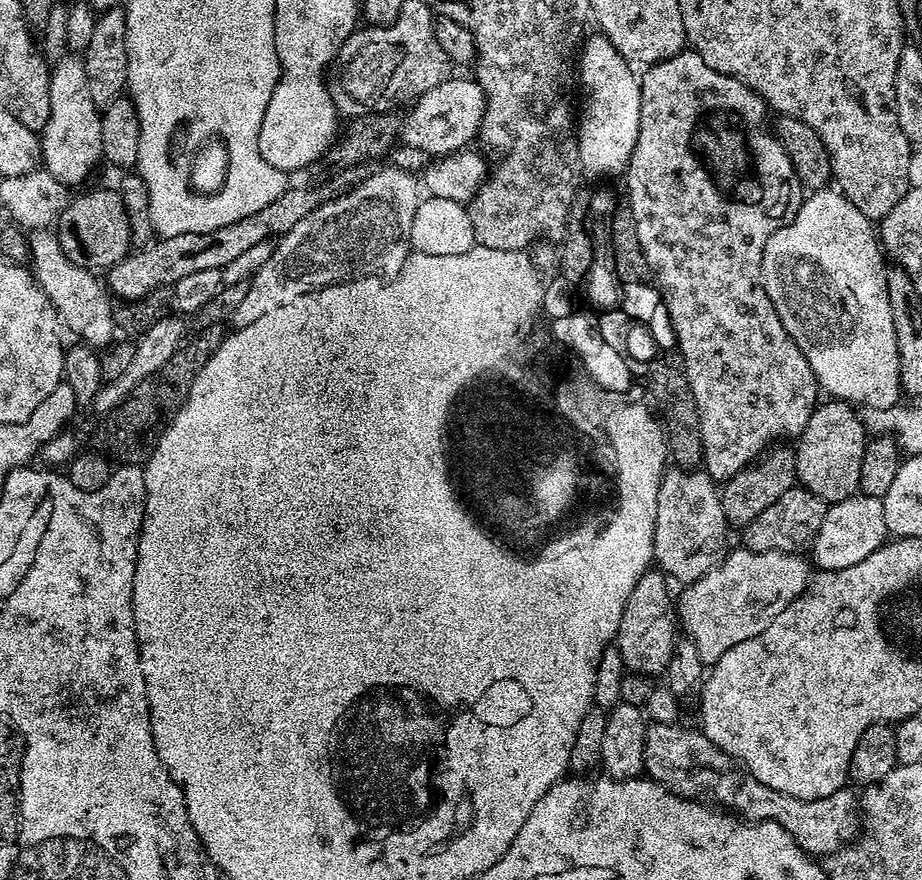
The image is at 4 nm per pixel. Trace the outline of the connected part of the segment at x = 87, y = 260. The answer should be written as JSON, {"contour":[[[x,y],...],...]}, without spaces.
{"contour":[[[115,187],[96,188],[77,200],[76,197],[69,199],[67,207],[54,224],[54,231],[62,246],[62,254],[66,254],[74,266],[89,270],[112,268],[128,257],[133,247],[126,206],[122,206],[122,198]]]}

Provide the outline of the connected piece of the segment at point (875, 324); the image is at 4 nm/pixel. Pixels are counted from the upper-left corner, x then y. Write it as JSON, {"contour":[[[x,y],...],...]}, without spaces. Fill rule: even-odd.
{"contour":[[[831,187],[813,191],[795,219],[770,234],[760,259],[766,294],[782,326],[786,326],[798,350],[810,362],[817,385],[823,391],[825,388],[829,397],[864,408],[894,408],[902,399],[898,342],[894,338],[894,321],[890,319],[884,260],[886,256],[873,221],[867,220],[843,192]]]}

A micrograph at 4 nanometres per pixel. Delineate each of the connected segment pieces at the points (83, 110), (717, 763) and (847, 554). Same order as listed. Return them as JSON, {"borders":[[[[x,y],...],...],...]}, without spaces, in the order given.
{"borders":[[[[69,54],[51,69],[48,77],[50,82],[50,118],[42,129],[40,151],[42,164],[46,171],[58,183],[67,186],[80,184],[96,168],[96,163],[101,163],[104,151],[102,150],[102,122],[100,121],[101,109],[94,102],[90,90],[90,78],[86,78],[86,66],[79,55]]],[[[648,724],[646,750],[644,751],[644,772],[647,779],[655,780],[666,790],[687,800],[711,802],[742,820],[755,822],[765,820],[782,826],[798,847],[816,858],[827,858],[855,839],[860,824],[858,796],[851,787],[839,788],[826,798],[803,800],[790,798],[778,790],[770,790],[758,778],[754,778],[721,748],[714,746],[703,731],[680,728],[674,724]]],[[[857,494],[837,504],[829,504],[818,530],[818,538],[810,549],[811,559],[816,559],[815,567],[825,572],[842,570],[870,558],[889,539],[890,533],[883,517],[883,502],[879,496]]]]}

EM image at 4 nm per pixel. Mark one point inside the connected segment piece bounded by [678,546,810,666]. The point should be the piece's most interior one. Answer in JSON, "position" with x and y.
{"position":[737,600]}

